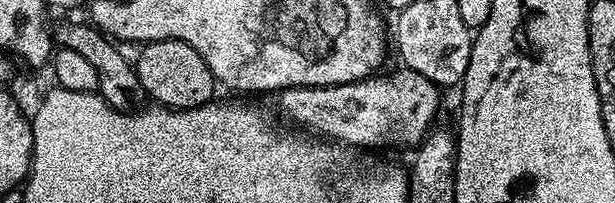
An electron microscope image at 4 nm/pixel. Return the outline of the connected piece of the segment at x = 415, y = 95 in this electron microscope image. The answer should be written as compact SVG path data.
M398 71L392 74L391 80L386 80L383 74L376 74L352 84L284 88L278 93L277 100L284 114L291 116L293 123L300 124L295 126L304 133L343 146L354 146L356 149L367 148L370 144L418 146L436 123L441 89L439 85L429 82L429 78L421 78L421 74Z

